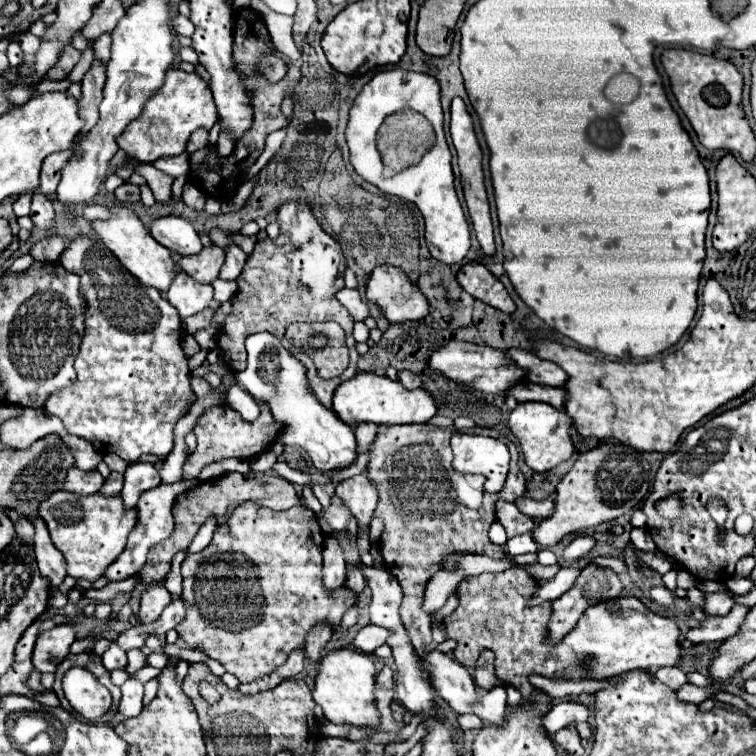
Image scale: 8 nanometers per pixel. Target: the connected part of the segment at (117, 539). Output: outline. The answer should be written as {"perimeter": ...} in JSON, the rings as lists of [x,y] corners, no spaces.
{"perimeter":[[[57,490],[53,492],[41,506],[39,516],[45,520],[53,544],[61,550],[65,558],[67,574],[75,580],[85,578],[89,582],[95,582],[103,576],[105,568],[117,560],[117,556],[123,552],[127,544],[129,532],[137,524],[135,510],[123,510],[121,496],[75,496],[71,492]]]}

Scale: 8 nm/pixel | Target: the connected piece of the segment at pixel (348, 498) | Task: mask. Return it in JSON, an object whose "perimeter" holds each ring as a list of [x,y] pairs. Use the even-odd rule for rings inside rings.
{"perimeter":[[[363,472],[359,476],[339,482],[335,494],[351,508],[361,530],[369,532],[369,522],[373,520],[373,512],[377,506],[377,492],[375,486],[369,482],[367,474]]]}

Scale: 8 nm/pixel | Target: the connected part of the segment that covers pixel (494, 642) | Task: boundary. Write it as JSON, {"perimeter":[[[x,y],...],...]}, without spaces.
{"perimeter":[[[511,568],[495,574],[469,576],[457,586],[461,604],[447,616],[447,638],[457,642],[453,656],[463,666],[475,666],[483,648],[495,652],[497,676],[517,688],[523,698],[535,694],[535,688],[527,682],[531,672],[541,676],[553,676],[559,672],[573,672],[575,664],[581,664],[585,656],[593,656],[595,676],[611,678],[631,670],[657,670],[663,666],[679,666],[679,626],[671,618],[649,612],[637,598],[615,598],[589,606],[579,624],[557,644],[547,644],[547,622],[551,616],[551,602],[541,606],[529,606],[535,592],[535,580],[523,568]]]}

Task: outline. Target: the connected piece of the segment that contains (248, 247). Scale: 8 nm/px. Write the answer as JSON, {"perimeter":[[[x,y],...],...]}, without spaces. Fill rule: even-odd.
{"perimeter":[[[233,232],[231,238],[233,238],[233,242],[235,242],[245,254],[249,254],[249,252],[255,248],[255,244],[257,244],[257,238],[255,238],[255,236],[243,236],[243,234],[239,234],[239,232]]]}

